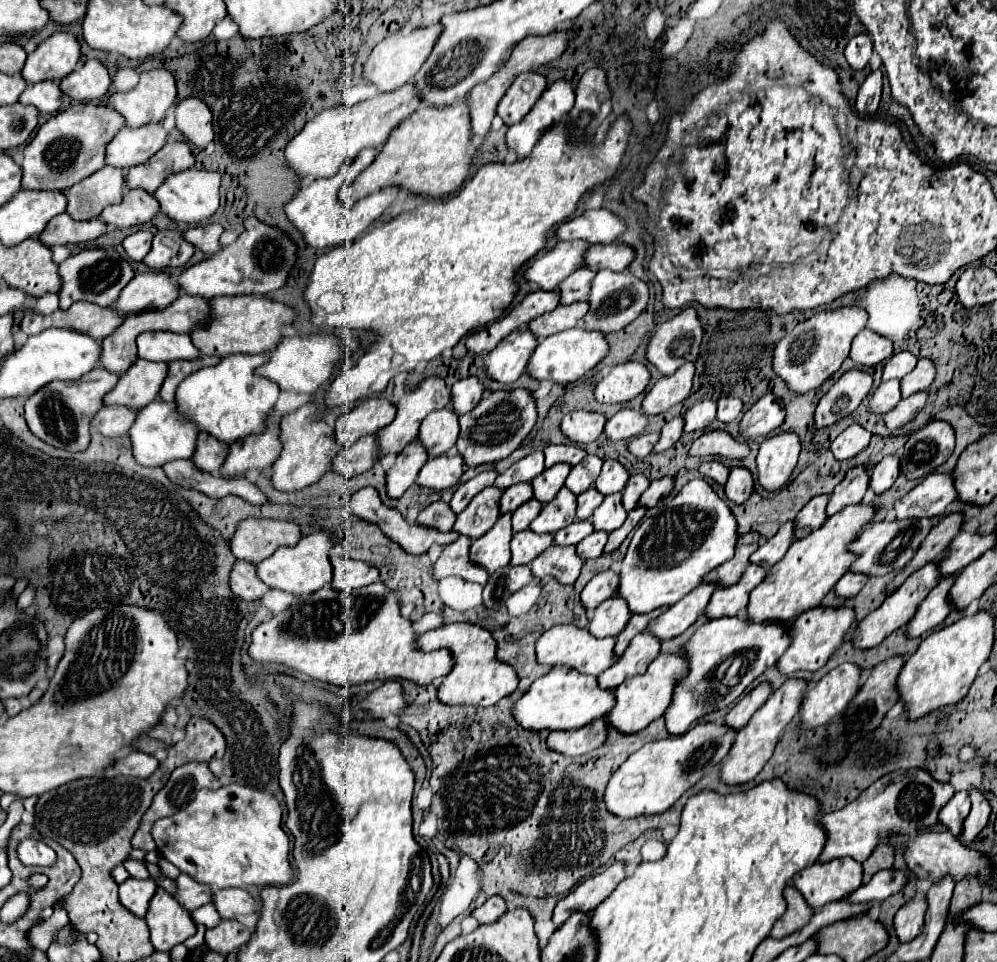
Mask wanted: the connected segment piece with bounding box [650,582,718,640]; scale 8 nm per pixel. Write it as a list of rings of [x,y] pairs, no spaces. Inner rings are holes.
[[[702,582],[700,586],[696,586],[696,590],[692,590],[692,594],[686,594],[680,602],[672,604],[664,614],[660,614],[656,620],[650,622],[650,632],[656,634],[662,640],[674,638],[678,634],[682,634],[688,626],[692,626],[706,610],[712,592],[718,586],[712,586],[712,582]]]

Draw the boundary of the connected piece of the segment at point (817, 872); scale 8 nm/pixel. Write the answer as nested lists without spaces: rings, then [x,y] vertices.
[[[838,858],[824,864],[816,862],[794,876],[794,886],[804,894],[806,902],[818,910],[856,890],[862,884],[862,872],[862,864],[854,858]]]

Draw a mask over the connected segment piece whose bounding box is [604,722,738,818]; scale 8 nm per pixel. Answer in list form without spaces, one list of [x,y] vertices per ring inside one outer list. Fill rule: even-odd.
[[[702,722],[680,736],[668,736],[636,750],[610,778],[606,804],[612,814],[632,818],[642,814],[660,814],[668,810],[690,786],[694,786],[708,768],[720,764],[736,740],[736,728],[726,724]]]

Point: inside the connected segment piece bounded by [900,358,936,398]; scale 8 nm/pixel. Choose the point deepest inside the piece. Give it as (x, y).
(920, 378)

